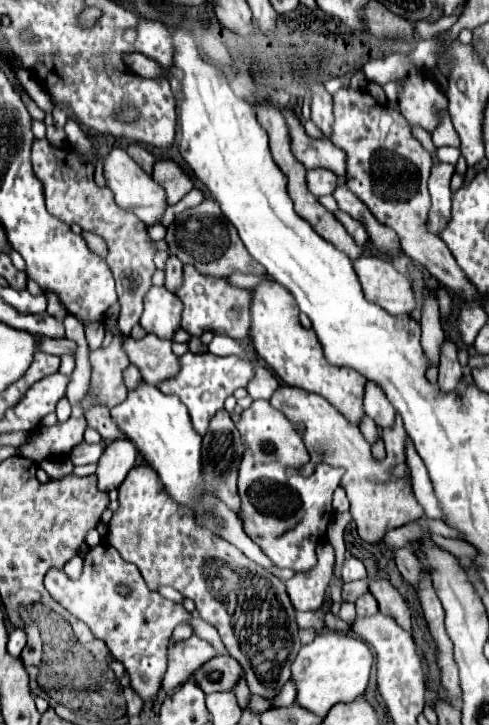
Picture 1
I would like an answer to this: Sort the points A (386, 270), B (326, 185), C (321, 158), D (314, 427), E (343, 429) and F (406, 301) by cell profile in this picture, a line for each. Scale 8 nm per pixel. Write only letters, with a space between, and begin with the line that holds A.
A F
B
C
D E

